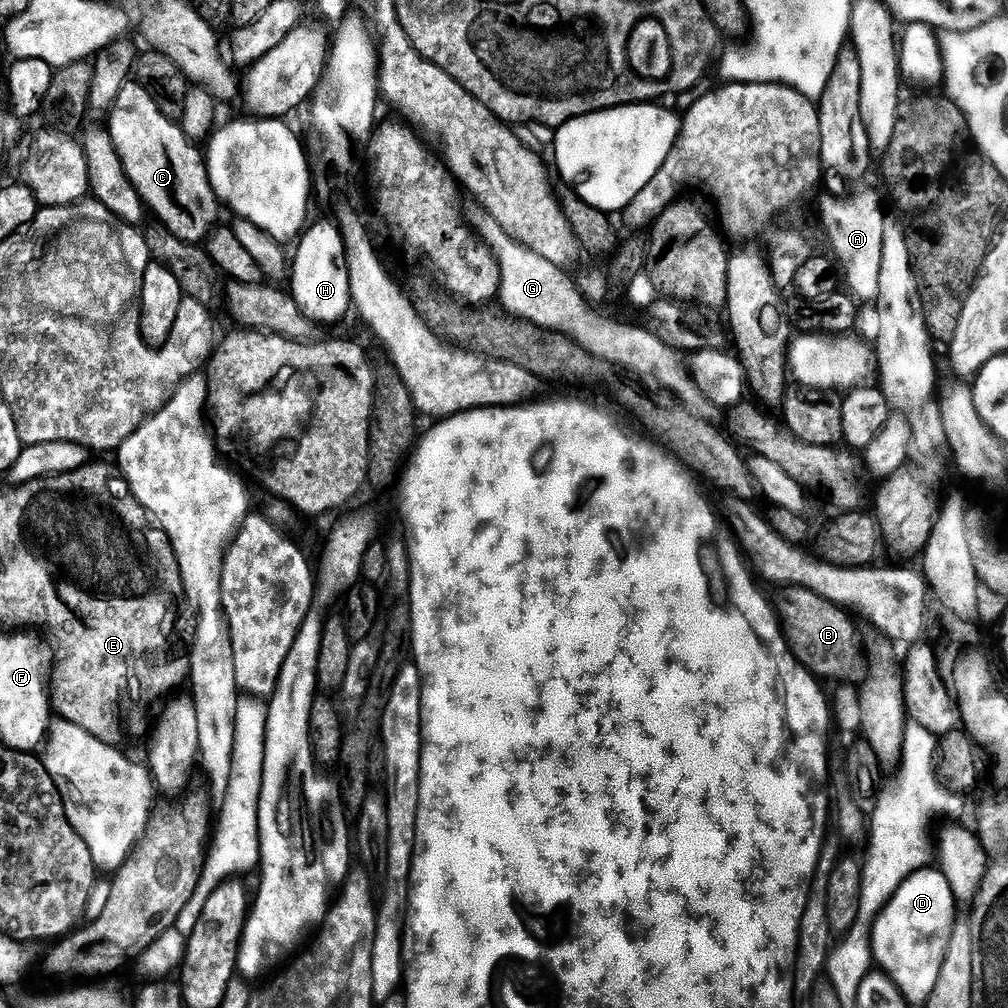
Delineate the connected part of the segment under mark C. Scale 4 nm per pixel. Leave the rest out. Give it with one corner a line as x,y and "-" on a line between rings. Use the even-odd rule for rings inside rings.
128,82
118,94
116,104
106,120
107,131
112,133
112,141
122,158
122,166
130,178
130,182
138,190
138,194
146,205
147,211
157,216
155,218
178,239
186,243
199,245
212,231
216,220
218,201
216,191
208,177
208,165
195,143
188,139
177,121
166,118
162,110
150,98
150,94
139,82

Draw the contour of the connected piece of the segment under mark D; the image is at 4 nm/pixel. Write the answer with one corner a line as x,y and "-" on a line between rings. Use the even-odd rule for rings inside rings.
925,866
909,877
894,893
892,900
885,905
884,911
880,913
872,927
872,954
875,963
879,971
895,982
909,1005
927,1005
934,994
934,988
938,986
948,943
952,937
952,929
958,923
956,902
958,902
958,896
952,892
951,884
943,873
935,867

